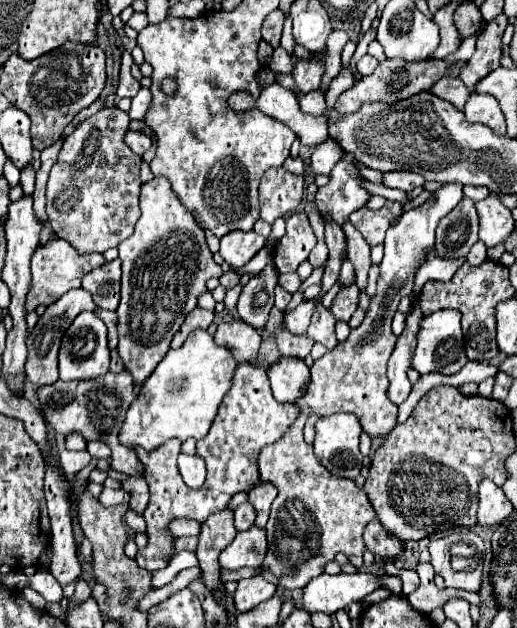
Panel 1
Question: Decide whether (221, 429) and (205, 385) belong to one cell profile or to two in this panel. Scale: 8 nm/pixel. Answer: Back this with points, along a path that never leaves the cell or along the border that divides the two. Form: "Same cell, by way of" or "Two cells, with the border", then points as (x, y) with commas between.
Two cells, with the border (197, 441), (210, 431), (216, 419), (216, 414), (218, 414), (220, 409), (220, 404), (222, 404), (224, 396), (231, 388), (234, 372), (239, 365)

